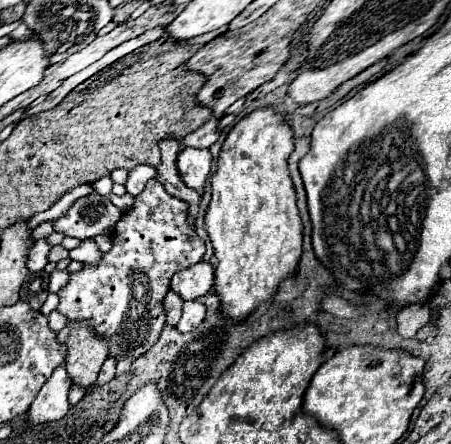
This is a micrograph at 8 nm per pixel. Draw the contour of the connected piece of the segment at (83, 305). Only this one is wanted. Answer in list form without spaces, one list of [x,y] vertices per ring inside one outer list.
[[[152,178],[134,206],[122,214],[112,232],[112,250],[98,264],[70,272],[68,284],[58,292],[62,312],[70,322],[88,322],[108,342],[108,356],[138,358],[148,352],[166,324],[164,298],[176,272],[198,264],[204,256],[204,242],[188,224],[188,204],[170,196]]]

